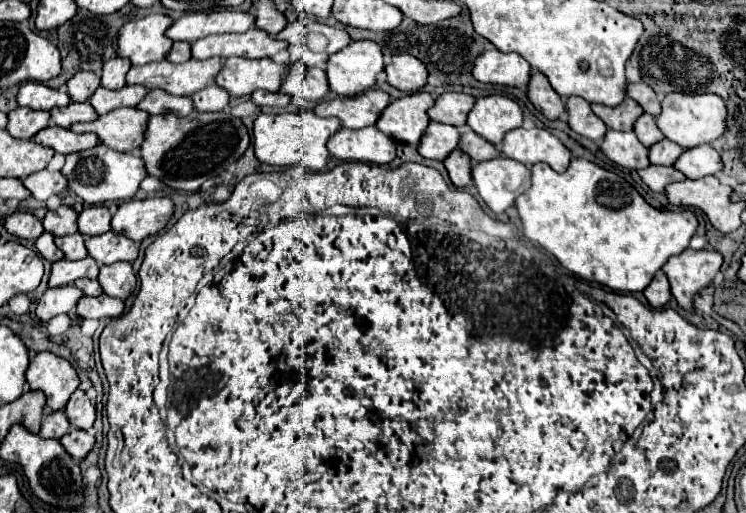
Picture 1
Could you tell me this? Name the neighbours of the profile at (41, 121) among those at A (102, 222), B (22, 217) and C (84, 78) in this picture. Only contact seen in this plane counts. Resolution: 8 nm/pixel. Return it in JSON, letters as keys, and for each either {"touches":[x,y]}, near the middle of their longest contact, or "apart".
{"A":"apart","B":"apart","C":"apart"}

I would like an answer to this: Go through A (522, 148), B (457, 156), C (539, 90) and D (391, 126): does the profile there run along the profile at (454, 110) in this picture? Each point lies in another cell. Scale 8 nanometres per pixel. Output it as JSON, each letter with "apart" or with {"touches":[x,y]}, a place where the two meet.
{"A":"apart","B":"apart","C":"apart","D":{"touches":[430,108]}}

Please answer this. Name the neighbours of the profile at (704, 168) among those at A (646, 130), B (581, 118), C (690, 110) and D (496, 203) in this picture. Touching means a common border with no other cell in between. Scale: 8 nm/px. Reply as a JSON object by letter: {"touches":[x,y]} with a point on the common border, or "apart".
{"A":"apart","B":"apart","C":{"touches":[698,145]},"D":"apart"}

